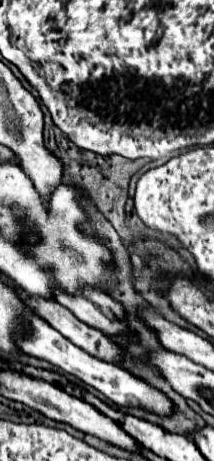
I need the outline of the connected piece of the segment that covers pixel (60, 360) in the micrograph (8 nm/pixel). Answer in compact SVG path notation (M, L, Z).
M32 318L32 326L30 332L34 334L34 338L24 338L24 352L30 356L36 356L40 360L46 360L50 364L54 364L56 368L76 376L78 380L82 380L84 384L96 388L98 392L102 392L108 400L112 400L118 406L128 406L128 408L142 408L148 410L160 418L168 418L174 416L176 404L158 388L154 388L152 384L144 382L142 378L132 376L128 370L112 366L108 362L100 362L98 358L92 358L88 354L84 354L84 350L80 350L78 346L72 346L72 342L68 342L64 336L56 334L56 330L52 330L52 326L48 326L44 320Z

